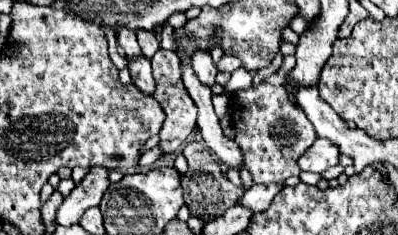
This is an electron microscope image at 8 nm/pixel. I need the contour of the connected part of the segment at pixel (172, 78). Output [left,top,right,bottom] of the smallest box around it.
[153,50,195,154]

